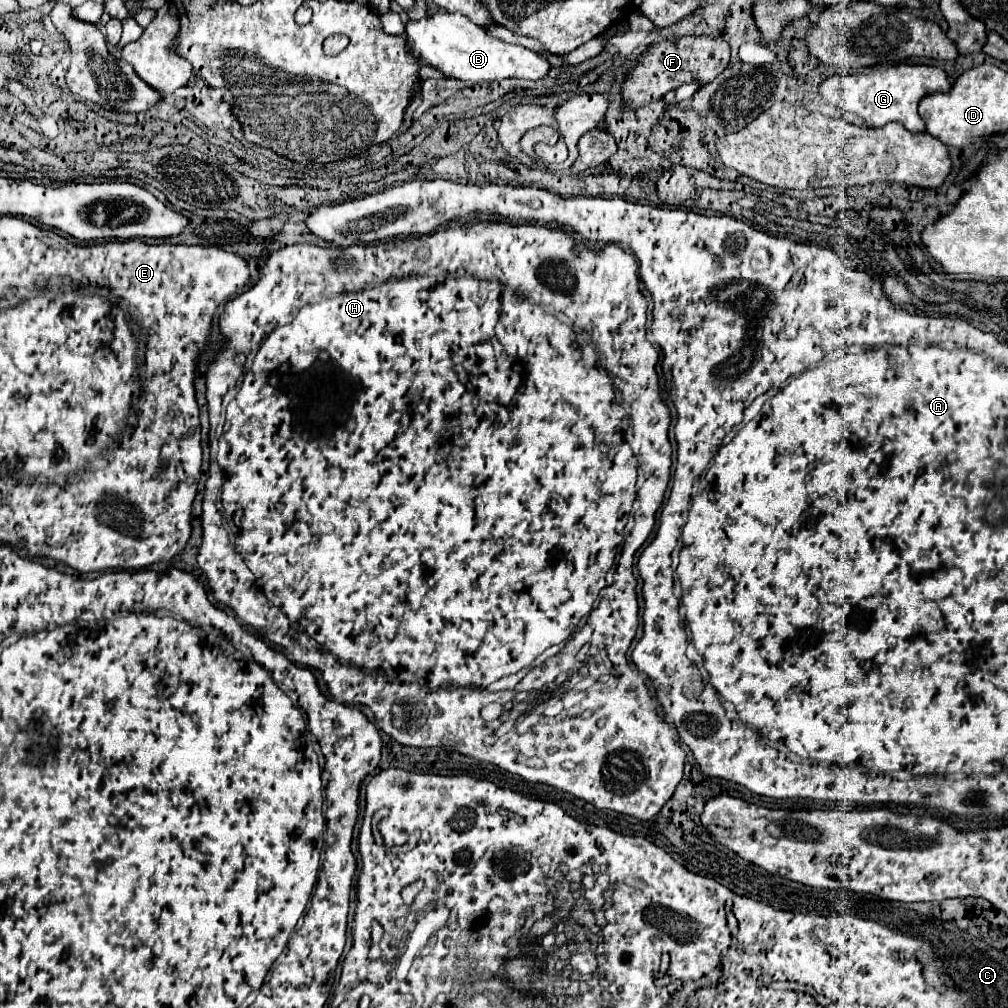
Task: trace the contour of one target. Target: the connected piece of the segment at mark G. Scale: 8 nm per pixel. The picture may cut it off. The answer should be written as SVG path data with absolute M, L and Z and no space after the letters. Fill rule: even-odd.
M897 64L897 66L877 66L867 74L847 74L831 76L819 86L819 94L835 104L839 110L853 112L863 118L869 126L881 128L889 122L901 122L909 132L923 132L925 124L917 114L921 98L933 92L949 92L951 80L941 68L935 66L917 66L917 64Z

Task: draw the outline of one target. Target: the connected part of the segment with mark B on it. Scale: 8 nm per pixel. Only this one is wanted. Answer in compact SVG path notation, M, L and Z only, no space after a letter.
M441 12L433 18L425 16L417 22L407 20L407 42L411 52L423 58L429 66L441 70L449 78L467 80L467 82L493 82L493 80L507 80L507 78L525 78L525 80L541 80L549 74L551 66L545 58L537 56L535 52L507 44L491 34L485 28L473 24L463 14L449 14Z

